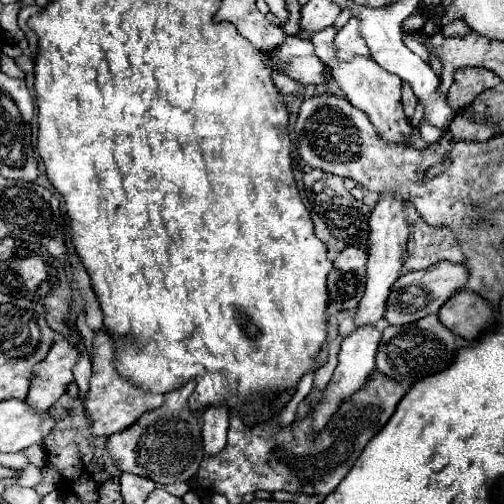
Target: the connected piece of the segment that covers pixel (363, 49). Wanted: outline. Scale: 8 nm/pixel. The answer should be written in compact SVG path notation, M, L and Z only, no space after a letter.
M349 19L349 23L335 35L337 45L337 59L353 59L355 55L369 57L367 45L359 35L359 19Z

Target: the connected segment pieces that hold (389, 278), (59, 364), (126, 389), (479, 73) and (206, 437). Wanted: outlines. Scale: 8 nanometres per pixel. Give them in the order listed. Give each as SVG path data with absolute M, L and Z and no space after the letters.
M383 195L381 201L375 205L371 217L369 217L367 289L365 289L365 295L359 301L359 307L357 307L357 313L355 313L355 327L377 325L383 319L389 291L391 291L393 283L401 277L401 267L405 263L407 237L409 237L409 225L407 225L405 203L395 199L395 197L391 197L391 195Z
M65 339L55 341L47 359L35 367L35 379L31 379L29 393L25 397L27 405L35 407L35 411L47 411L51 403L55 403L73 381L73 365L79 359L79 351L75 345Z
M95 331L93 357L91 357L93 373L91 373L91 379L89 379L89 391L83 399L85 413L87 413L87 419L89 419L89 429L91 429L91 435L95 435L95 437L109 437L109 435L115 435L119 431L125 431L143 413L163 405L163 395L151 395L151 393L139 391L137 387L133 387L131 383L127 383L123 377L117 375L117 371L113 367L115 351L111 347L113 347L111 337L105 331Z
M483 67L457 69L453 88L447 94L447 101L455 111L469 107L479 93L489 87L495 87L497 83L499 79L493 75L493 71L487 71Z
M209 407L203 411L203 451L205 455L217 455L227 443L229 411L225 407Z

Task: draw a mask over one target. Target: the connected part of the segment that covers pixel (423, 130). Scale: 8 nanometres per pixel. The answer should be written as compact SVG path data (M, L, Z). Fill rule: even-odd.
M421 123L421 125L419 127L419 133L420 133L422 139L428 145L431 145L435 141L437 141L437 139L439 139L439 137L441 137L443 132L440 131L440 129L433 127L432 125L429 125L427 123Z

